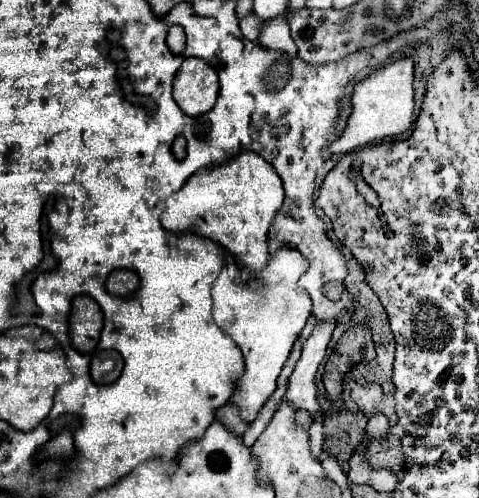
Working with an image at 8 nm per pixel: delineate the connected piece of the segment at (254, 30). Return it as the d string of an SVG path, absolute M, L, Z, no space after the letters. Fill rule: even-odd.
M250 14L250 16L246 16L244 20L240 20L240 30L242 30L244 38L256 42L256 36L258 36L258 24L262 24L262 20L260 20L256 14Z

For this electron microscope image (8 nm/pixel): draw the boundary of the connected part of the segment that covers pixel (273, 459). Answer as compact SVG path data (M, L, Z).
M286 400L280 402L270 426L260 434L252 446L252 454L260 458L260 476L262 480L312 480L322 478L322 464L310 452L310 434L296 424L296 408Z

